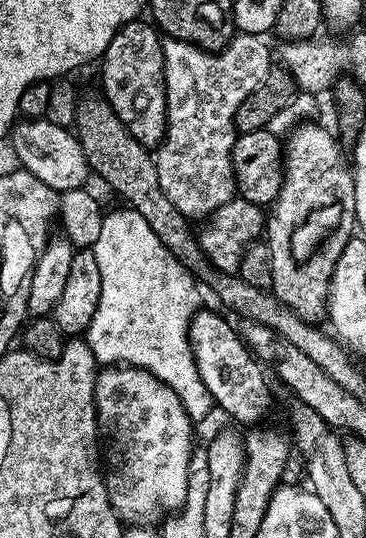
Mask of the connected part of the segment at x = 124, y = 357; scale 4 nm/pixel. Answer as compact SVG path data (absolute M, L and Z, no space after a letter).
M108 210L101 221L101 233L95 236L93 250L101 269L101 301L97 303L97 313L93 313L93 321L87 327L85 341L89 349L93 349L96 364L140 367L153 373L165 385L172 387L177 397L181 397L192 420L199 421L213 411L211 394L197 371L195 354L191 352L191 322L201 310L200 284L161 243L141 213L124 210Z

